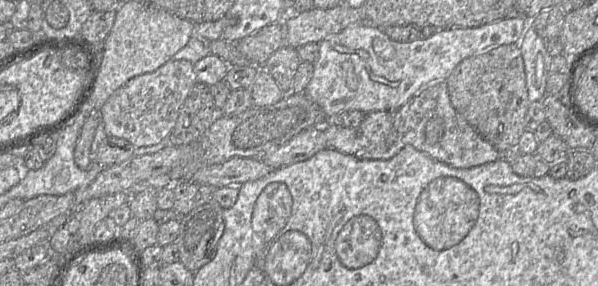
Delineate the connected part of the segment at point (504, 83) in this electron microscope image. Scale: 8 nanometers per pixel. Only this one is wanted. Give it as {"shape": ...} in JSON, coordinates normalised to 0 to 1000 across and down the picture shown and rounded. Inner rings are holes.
{"shape":[[[868,150],[838,157],[776,206],[747,269],[746,290],[761,385],[834,531],[866,503],[880,455],[886,367]]]}

